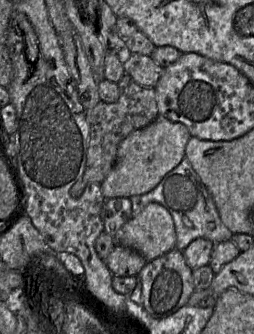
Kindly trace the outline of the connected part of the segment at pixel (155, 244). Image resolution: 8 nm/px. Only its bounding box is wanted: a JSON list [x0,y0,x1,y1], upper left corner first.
[114,203,175,262]

